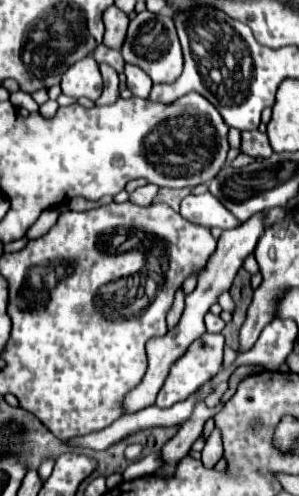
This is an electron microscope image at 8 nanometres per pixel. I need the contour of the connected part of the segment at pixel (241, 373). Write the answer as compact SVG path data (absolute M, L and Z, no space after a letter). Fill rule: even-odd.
M244 365L244 366L239 366L231 375L228 385L229 388L227 391L223 394L222 399L221 399L221 404L225 404L230 400L230 398L234 395L234 392L236 391L238 384L240 381L245 378L250 371L255 371L259 372L262 371L264 368L262 366L258 365Z

